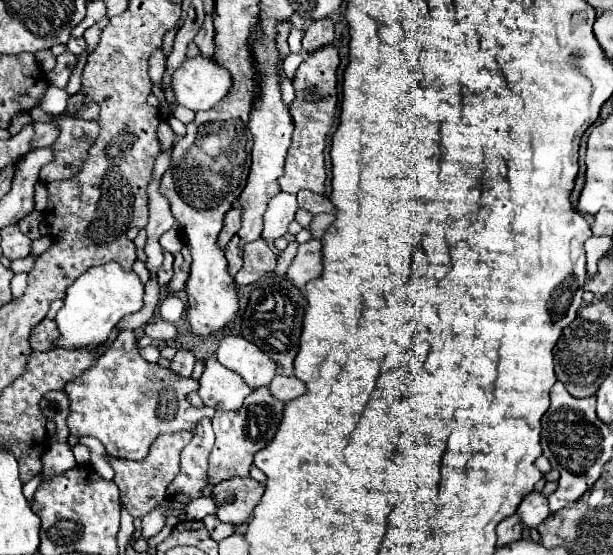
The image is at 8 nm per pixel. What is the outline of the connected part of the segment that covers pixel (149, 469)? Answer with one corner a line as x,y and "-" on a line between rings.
189,431
159,435
153,441
149,455
143,461
129,461
129,459
117,459
117,457
107,455
107,461
115,471
115,483
123,495
123,503
127,505
127,509
133,517
143,517
143,515
151,513
155,507
159,507
161,501
165,501
169,483
179,475
181,451
187,447
189,441
191,441

